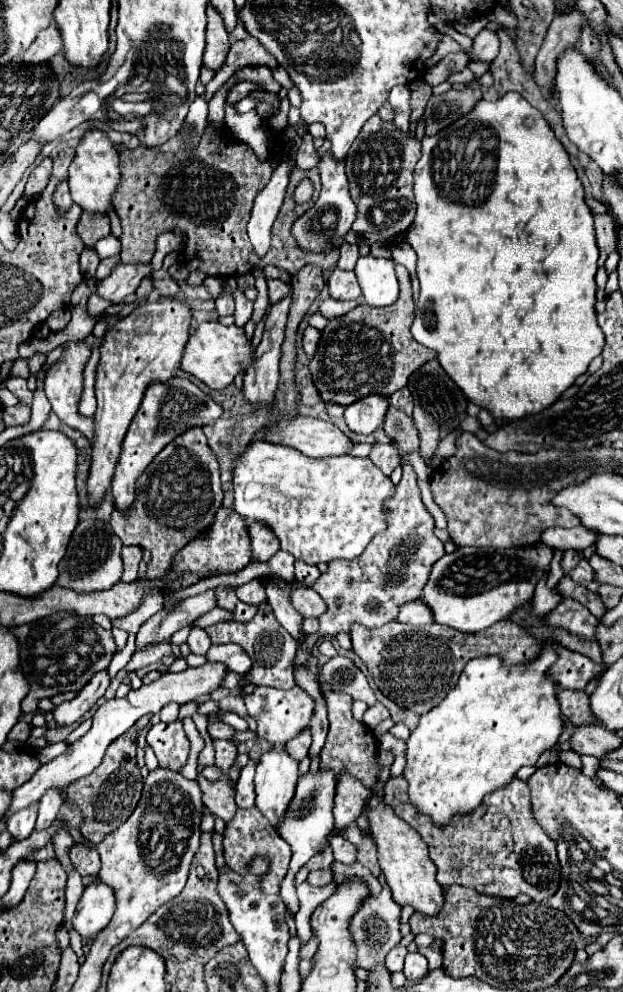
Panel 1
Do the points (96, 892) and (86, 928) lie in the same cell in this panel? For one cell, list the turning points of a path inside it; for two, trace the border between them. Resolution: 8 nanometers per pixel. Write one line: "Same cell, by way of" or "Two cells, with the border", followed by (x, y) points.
Same cell, by way of (84, 926)

